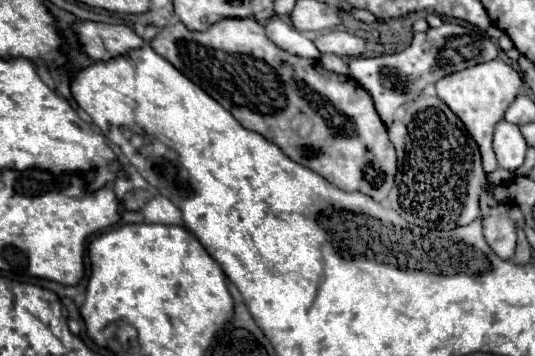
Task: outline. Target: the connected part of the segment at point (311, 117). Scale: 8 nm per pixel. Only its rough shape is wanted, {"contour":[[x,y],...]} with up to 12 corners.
{"contour":[[253,18],[151,40],[243,128],[377,202],[397,152],[369,92]]}

